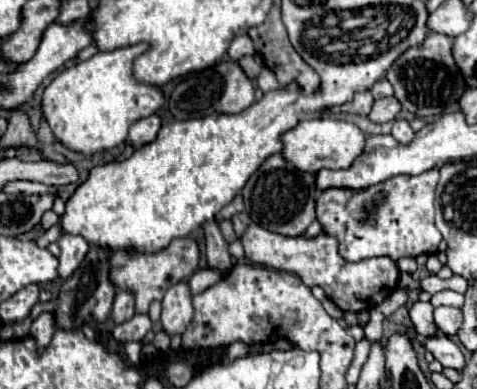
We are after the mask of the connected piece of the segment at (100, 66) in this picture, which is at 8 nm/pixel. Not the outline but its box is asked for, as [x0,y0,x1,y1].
[41,44,163,156]

